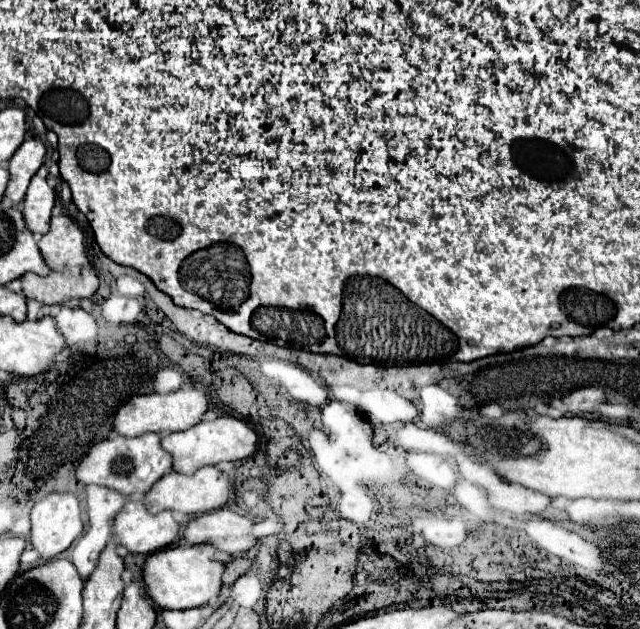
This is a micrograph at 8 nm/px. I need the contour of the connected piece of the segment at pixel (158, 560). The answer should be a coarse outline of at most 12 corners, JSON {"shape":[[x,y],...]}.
{"shape":[[212,544],[154,552],[142,578],[166,610],[198,608],[220,592]]}

